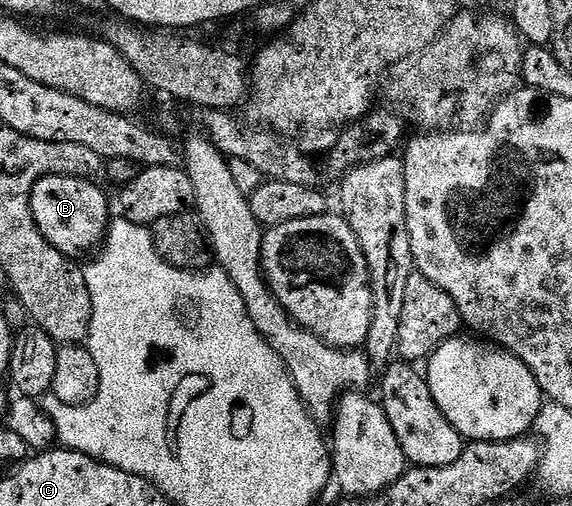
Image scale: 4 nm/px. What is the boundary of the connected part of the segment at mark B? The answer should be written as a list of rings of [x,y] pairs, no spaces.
[[[43,177],[32,189],[32,214],[44,238],[62,255],[73,259],[80,259],[83,253],[91,254],[103,242],[110,224],[107,195],[96,183],[82,177]]]

